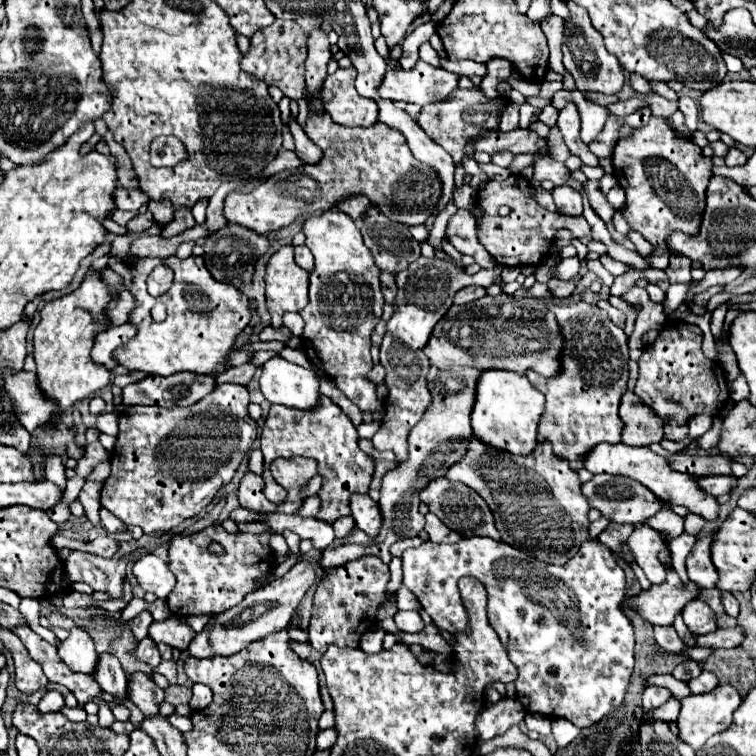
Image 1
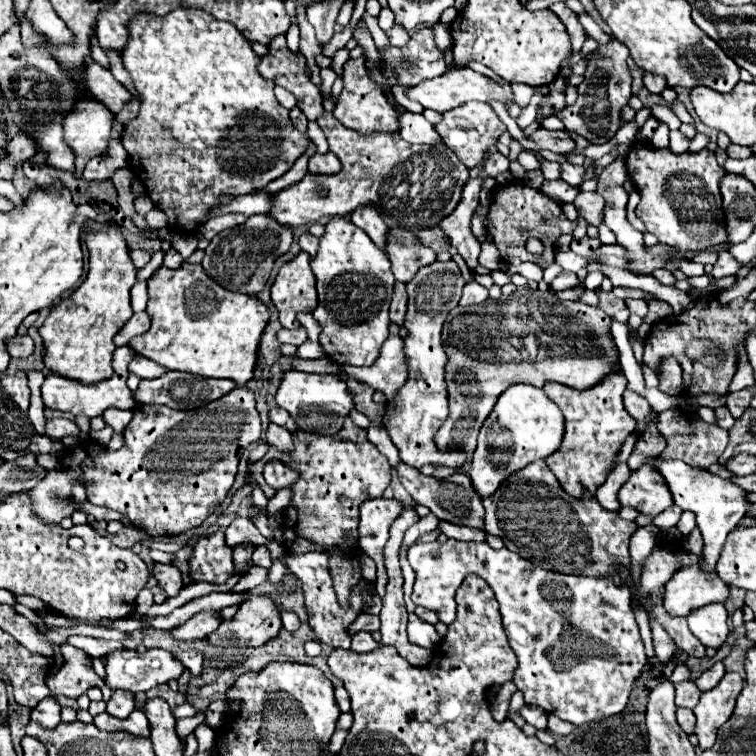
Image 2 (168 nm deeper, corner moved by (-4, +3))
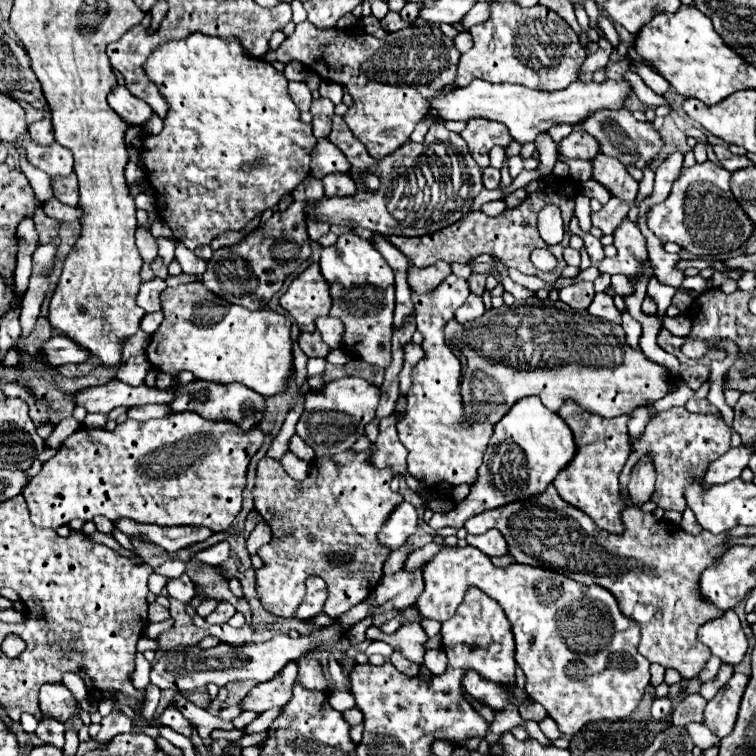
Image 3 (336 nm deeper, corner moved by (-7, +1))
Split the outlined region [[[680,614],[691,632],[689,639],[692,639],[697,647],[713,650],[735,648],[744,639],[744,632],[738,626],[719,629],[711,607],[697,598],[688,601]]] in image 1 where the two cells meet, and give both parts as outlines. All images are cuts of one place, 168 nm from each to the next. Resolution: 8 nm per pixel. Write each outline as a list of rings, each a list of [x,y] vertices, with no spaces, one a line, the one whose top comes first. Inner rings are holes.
[[[697,598],[688,601],[680,614],[683,616],[682,619],[689,628],[689,631],[698,634],[698,636],[718,629],[715,620],[716,615],[711,610],[711,607]]]
[[[738,626],[731,628],[715,629],[710,633],[704,633],[701,636],[695,633],[689,633],[689,639],[695,642],[697,647],[706,647],[709,649],[735,648],[741,644],[744,639],[744,632]]]

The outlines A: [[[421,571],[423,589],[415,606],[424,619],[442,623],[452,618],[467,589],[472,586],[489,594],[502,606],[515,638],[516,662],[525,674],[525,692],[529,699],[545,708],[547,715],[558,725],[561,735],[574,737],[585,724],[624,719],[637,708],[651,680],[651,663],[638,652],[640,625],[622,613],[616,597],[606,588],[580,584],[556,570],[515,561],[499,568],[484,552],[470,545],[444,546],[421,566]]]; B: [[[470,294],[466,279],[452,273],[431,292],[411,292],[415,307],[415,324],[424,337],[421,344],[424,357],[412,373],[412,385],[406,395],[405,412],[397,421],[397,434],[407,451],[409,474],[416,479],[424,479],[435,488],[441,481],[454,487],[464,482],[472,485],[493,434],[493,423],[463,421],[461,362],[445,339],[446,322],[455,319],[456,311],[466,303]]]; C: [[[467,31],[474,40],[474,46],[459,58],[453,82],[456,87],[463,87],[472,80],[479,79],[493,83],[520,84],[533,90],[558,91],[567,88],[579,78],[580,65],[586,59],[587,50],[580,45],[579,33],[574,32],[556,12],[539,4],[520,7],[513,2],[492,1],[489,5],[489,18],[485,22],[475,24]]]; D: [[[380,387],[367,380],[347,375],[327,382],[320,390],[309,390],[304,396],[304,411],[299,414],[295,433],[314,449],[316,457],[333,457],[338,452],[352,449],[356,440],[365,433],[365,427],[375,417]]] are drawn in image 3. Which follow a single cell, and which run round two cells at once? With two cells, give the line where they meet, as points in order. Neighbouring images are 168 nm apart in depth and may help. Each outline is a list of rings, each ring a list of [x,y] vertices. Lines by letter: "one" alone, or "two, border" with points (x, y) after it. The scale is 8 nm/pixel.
A: one
B: one
C: one
D: one

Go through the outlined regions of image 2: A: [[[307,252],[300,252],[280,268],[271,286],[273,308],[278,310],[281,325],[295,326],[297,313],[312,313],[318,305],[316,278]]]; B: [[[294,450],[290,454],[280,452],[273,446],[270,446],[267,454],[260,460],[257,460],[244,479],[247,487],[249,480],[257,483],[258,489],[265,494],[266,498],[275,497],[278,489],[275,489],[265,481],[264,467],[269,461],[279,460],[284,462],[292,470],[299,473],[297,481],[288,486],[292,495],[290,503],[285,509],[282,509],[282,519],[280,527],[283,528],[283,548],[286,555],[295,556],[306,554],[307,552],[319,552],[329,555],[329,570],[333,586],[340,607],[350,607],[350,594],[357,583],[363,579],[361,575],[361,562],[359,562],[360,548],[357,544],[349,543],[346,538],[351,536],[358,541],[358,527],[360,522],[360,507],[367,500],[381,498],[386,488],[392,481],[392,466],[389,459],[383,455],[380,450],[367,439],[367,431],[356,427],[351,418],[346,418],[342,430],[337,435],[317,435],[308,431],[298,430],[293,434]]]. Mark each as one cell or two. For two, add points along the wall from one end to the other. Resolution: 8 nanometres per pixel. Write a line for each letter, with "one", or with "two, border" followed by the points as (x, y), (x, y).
A: one
B: one

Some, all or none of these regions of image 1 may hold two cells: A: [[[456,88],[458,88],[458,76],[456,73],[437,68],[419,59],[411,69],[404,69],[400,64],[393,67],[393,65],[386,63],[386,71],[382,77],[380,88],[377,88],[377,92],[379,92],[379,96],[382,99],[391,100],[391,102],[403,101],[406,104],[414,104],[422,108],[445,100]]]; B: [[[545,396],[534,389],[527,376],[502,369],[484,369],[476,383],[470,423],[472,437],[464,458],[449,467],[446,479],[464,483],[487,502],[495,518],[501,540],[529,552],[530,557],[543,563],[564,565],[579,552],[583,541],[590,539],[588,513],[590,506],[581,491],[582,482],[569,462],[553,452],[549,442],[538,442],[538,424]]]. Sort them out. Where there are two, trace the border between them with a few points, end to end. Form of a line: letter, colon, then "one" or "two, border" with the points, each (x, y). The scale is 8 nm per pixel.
A: one
B: two, border (473, 434), (492, 447), (514, 454), (526, 454), (538, 442)

